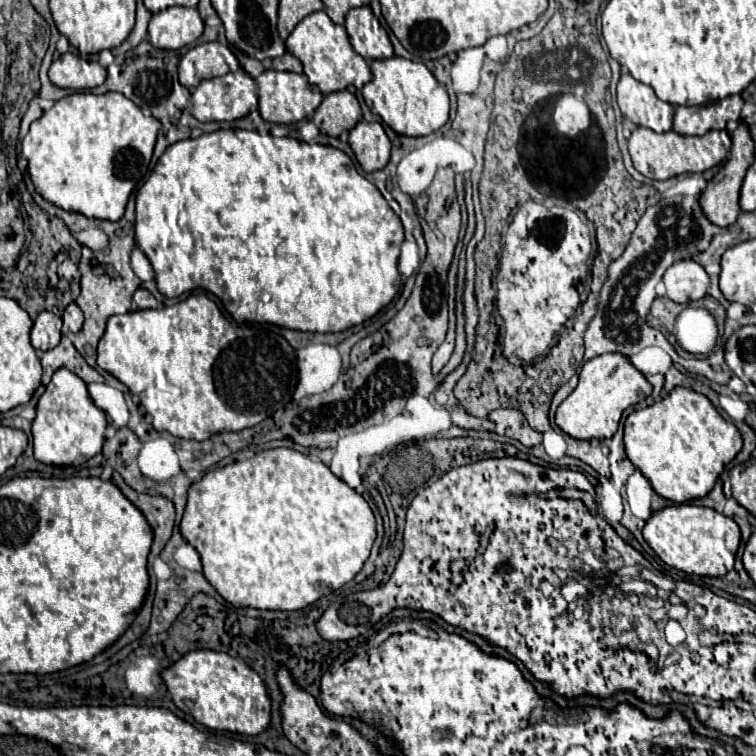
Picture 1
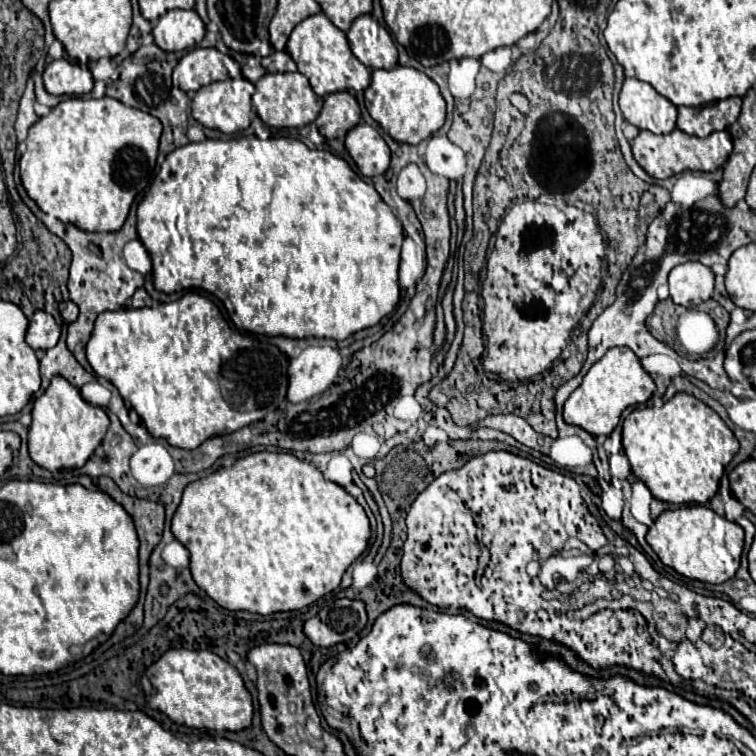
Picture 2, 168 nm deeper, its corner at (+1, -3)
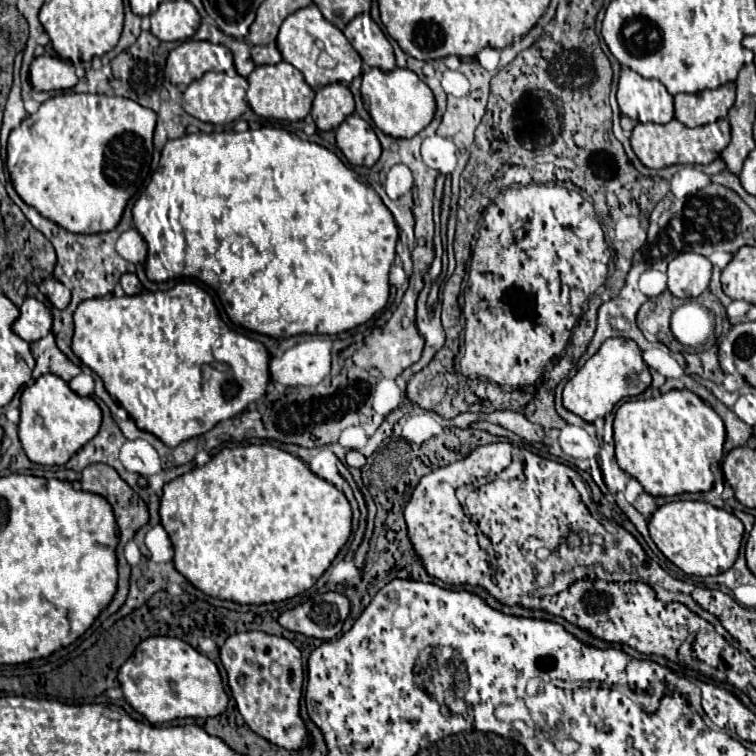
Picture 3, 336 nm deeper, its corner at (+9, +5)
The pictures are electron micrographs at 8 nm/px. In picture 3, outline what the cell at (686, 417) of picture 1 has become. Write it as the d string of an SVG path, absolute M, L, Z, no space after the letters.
M670 390L658 398L628 400L614 416L618 466L636 478L650 496L708 492L714 484L712 468L722 459L724 440L722 418L690 390Z

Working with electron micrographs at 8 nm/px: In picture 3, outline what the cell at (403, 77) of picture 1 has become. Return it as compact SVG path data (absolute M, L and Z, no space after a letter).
M370 68L362 76L360 92L364 98L364 106L370 112L374 124L388 136L412 138L420 130L424 130L434 118L434 110L436 110L434 94L412 70L394 68L390 72L382 72L378 68Z

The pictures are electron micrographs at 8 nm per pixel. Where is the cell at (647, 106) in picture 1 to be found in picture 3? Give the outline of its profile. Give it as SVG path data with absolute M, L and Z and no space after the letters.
M622 68L618 82L618 104L622 114L636 122L666 124L674 118L674 98L666 86L654 78L642 78L630 68Z

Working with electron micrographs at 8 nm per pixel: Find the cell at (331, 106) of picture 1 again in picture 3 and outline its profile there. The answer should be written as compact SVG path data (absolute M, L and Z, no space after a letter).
M328 84L316 90L312 120L318 130L336 130L346 116L354 112L354 98L346 84Z

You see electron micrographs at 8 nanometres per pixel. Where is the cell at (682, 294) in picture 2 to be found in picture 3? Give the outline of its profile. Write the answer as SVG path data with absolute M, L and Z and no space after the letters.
M686 252L668 264L668 290L682 300L700 296L710 282L712 264L706 256Z

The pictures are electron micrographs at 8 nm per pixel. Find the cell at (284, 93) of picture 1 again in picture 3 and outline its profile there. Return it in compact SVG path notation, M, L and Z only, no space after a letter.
M278 62L274 66L256 66L248 76L248 84L250 88L246 92L246 102L258 116L278 120L304 120L310 112L314 90L304 82L302 72L288 62Z

